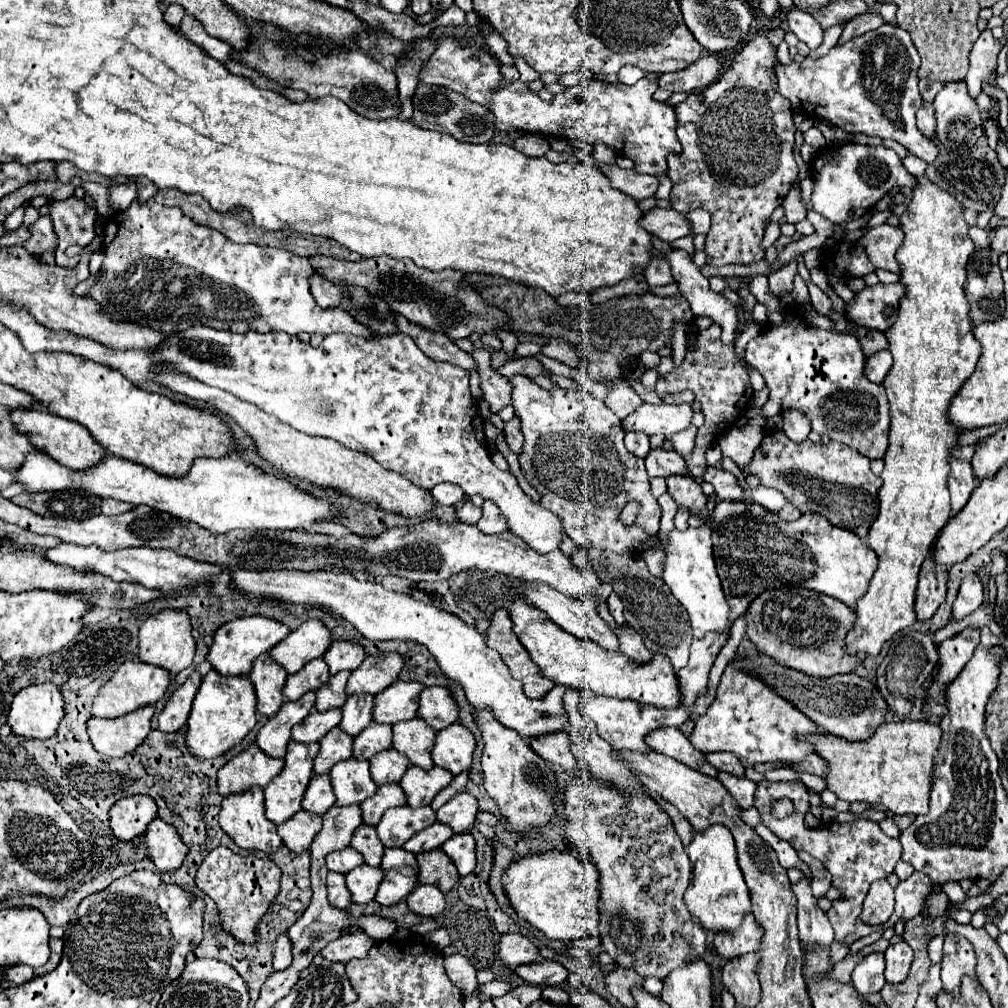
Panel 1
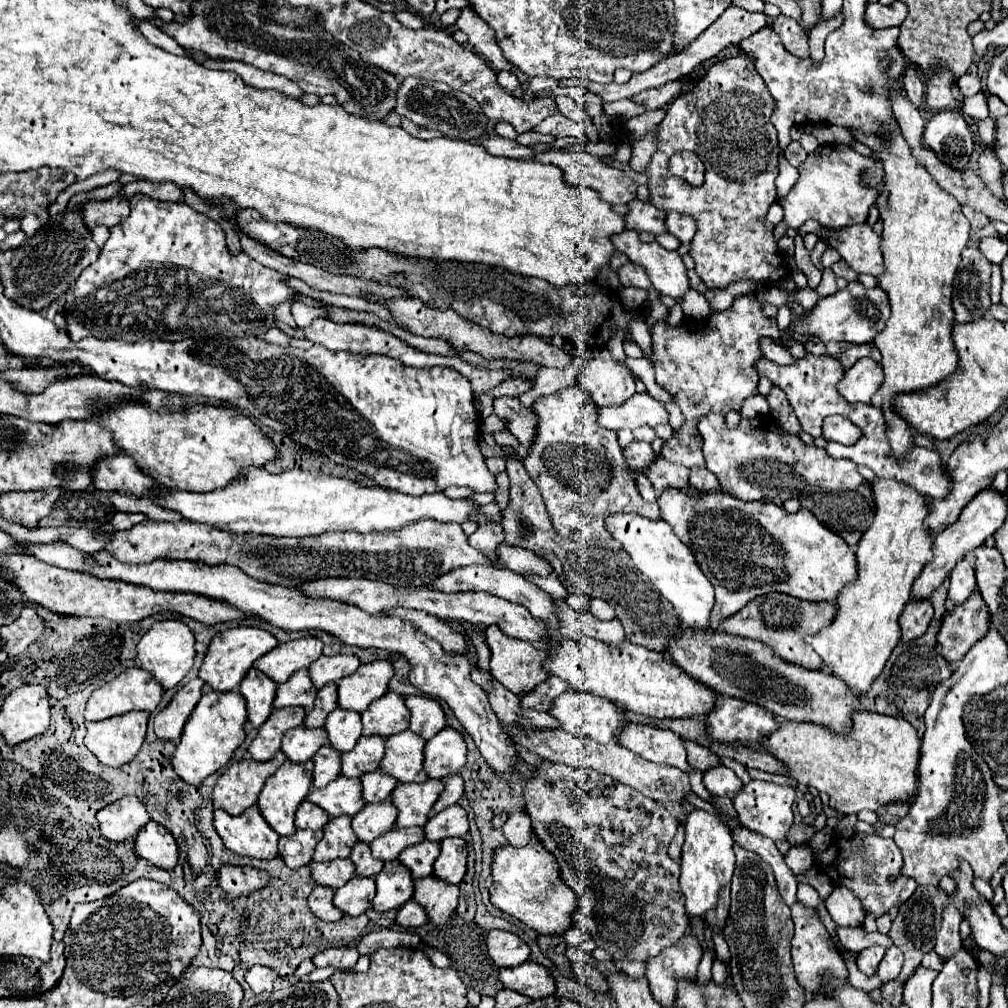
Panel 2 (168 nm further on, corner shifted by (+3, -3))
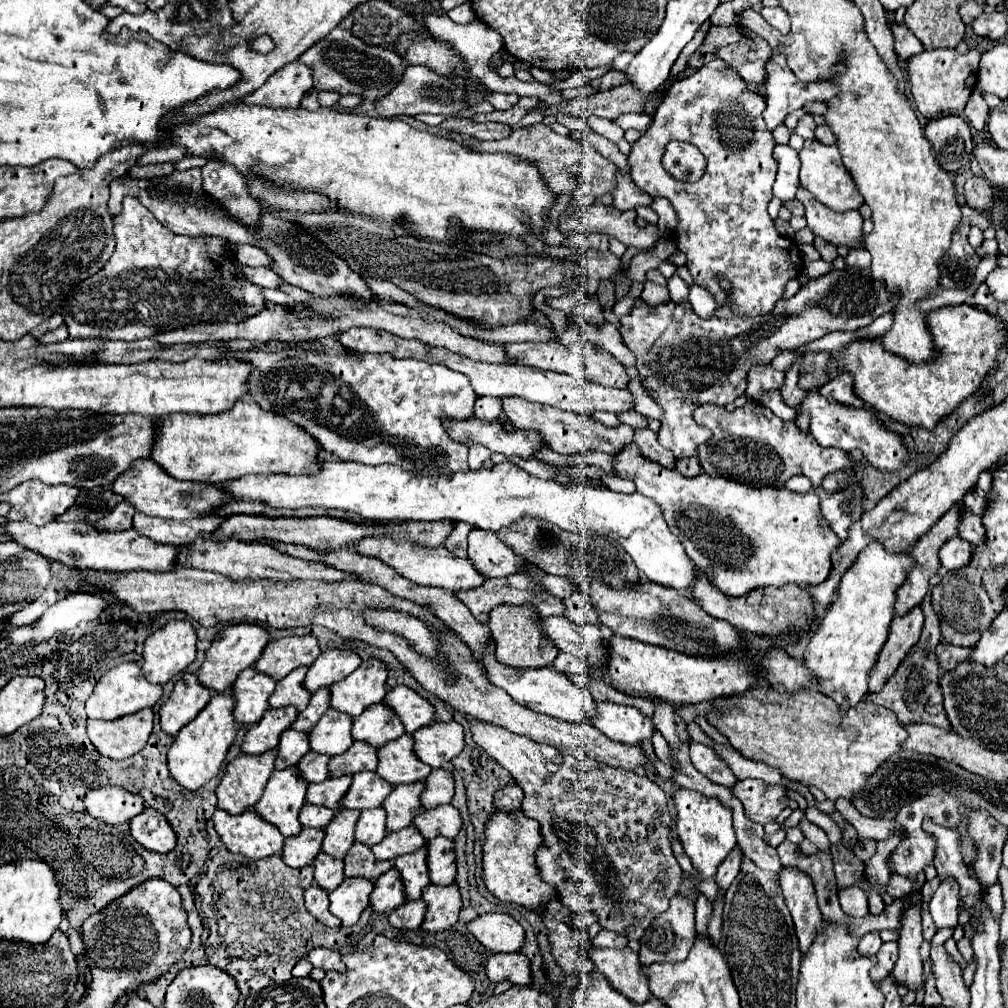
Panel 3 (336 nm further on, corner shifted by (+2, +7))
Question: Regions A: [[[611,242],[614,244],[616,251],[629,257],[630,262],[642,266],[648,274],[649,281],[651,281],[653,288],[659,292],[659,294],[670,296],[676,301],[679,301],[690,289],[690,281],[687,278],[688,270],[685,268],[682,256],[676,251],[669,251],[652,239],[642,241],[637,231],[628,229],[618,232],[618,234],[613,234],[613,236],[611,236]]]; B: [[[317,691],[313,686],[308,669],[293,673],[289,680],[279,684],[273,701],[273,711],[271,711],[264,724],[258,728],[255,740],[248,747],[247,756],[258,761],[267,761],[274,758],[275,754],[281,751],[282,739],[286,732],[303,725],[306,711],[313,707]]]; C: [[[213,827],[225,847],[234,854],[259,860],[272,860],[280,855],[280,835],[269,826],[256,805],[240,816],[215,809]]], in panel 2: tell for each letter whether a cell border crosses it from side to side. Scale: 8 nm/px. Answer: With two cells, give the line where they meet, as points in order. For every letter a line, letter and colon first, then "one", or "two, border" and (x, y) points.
A: one
B: two, border (273, 709), (300, 706), (306, 710)
C: one

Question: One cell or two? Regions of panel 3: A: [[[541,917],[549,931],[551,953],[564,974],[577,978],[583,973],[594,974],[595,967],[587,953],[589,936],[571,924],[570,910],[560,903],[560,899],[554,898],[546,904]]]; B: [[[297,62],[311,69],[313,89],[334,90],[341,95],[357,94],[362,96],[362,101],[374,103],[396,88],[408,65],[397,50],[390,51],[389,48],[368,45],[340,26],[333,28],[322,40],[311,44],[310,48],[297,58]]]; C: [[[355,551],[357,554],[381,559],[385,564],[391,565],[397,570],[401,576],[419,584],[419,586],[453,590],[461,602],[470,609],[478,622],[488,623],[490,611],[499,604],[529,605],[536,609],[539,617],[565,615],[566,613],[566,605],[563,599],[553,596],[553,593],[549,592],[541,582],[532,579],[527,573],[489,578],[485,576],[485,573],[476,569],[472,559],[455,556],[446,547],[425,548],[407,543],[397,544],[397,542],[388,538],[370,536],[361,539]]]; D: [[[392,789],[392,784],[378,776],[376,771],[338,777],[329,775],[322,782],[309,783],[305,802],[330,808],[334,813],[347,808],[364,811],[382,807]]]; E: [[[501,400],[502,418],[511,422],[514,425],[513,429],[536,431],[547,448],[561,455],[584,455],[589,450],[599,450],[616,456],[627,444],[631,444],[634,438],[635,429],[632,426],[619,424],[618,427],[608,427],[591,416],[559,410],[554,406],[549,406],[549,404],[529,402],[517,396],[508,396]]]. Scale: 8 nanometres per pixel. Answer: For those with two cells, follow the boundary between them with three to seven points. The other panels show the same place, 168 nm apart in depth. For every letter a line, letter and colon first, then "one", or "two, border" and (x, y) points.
A: one
B: one
C: two, border (489, 578), (478, 587), (458, 590), (456, 592)
D: two, border (353, 775), (351, 784), (340, 800), (341, 808)
E: one

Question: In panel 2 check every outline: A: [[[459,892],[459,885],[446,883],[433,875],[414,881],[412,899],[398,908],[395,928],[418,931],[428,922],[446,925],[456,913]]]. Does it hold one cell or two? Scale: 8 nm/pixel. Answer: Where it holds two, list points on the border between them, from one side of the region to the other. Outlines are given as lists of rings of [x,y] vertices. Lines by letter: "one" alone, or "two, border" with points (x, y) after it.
A: two, border (411, 899), (414, 899), (421, 906), (428, 921)

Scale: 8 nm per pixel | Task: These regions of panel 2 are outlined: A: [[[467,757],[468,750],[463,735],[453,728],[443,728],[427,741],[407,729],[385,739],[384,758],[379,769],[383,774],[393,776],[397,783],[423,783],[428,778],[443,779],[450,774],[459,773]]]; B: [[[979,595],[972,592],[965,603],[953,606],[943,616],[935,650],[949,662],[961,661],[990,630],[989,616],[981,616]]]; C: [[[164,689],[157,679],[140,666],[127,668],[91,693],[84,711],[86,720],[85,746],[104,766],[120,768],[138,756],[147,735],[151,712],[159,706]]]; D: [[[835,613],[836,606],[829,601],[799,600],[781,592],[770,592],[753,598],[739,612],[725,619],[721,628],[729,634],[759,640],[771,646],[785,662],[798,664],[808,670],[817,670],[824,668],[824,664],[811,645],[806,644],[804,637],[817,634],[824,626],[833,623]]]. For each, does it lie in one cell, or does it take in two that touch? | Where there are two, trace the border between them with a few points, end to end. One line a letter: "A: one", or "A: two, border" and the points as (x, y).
A: two, border (426, 741), (422, 748), (422, 768), (428, 777)
B: one
C: two, border (148, 713), (144, 710), (133, 710), (121, 715), (86, 722)
D: one

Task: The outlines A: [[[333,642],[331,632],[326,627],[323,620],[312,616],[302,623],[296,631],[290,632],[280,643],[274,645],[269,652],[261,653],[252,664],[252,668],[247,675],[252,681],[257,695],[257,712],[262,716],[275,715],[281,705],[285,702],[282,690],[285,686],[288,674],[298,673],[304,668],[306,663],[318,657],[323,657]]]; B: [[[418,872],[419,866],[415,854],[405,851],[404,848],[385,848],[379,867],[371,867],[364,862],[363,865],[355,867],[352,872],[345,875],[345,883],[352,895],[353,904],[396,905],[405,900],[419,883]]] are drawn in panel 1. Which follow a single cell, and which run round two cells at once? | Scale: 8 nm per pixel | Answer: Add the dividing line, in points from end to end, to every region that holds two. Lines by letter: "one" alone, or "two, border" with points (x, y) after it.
A: two, border (269, 652), (278, 663), (288, 673)
B: two, border (379, 867), (383, 868), (384, 874), (377, 886), (374, 902)

